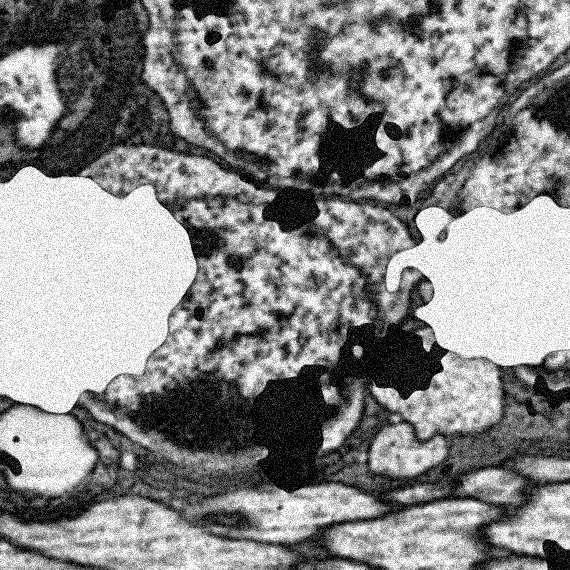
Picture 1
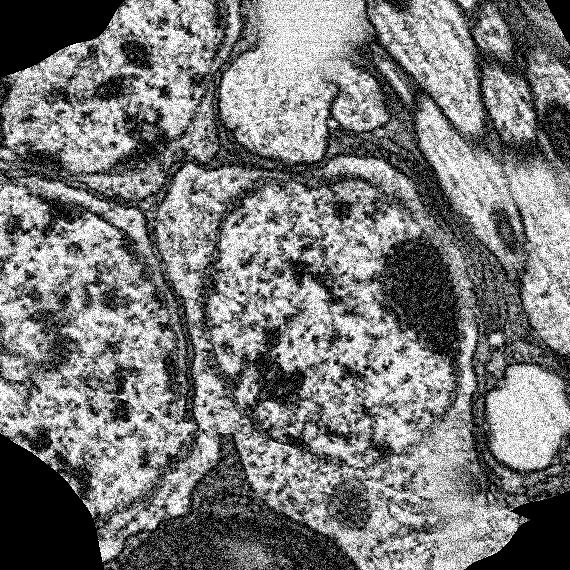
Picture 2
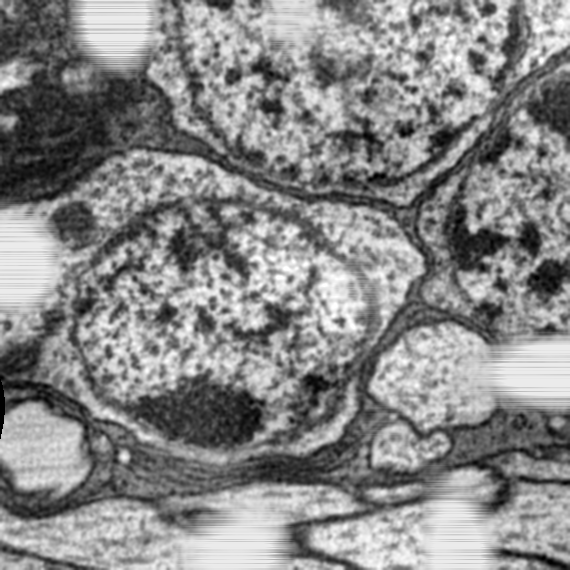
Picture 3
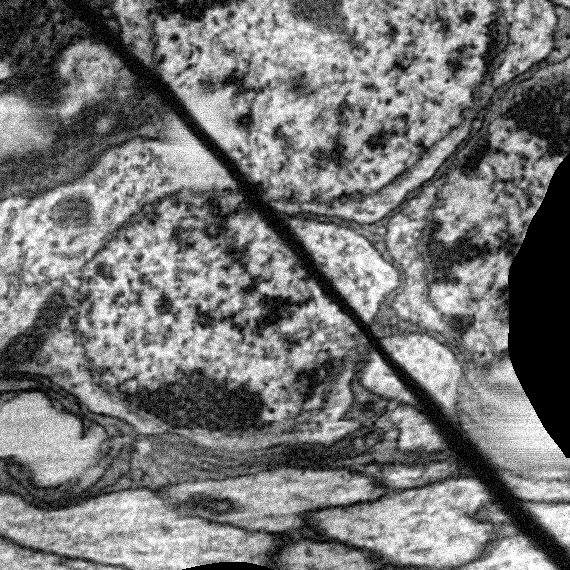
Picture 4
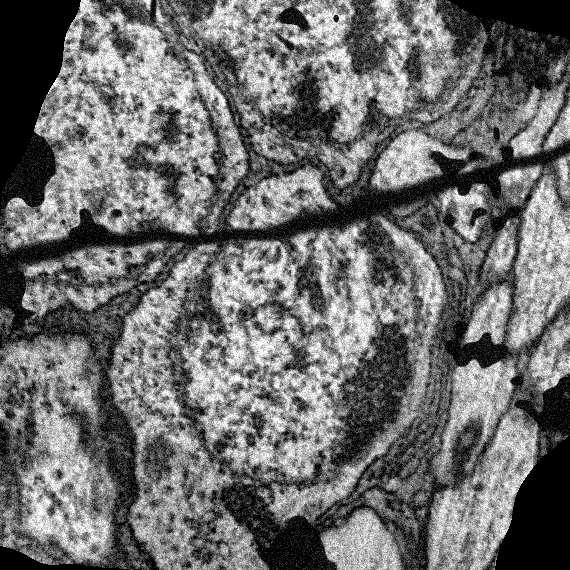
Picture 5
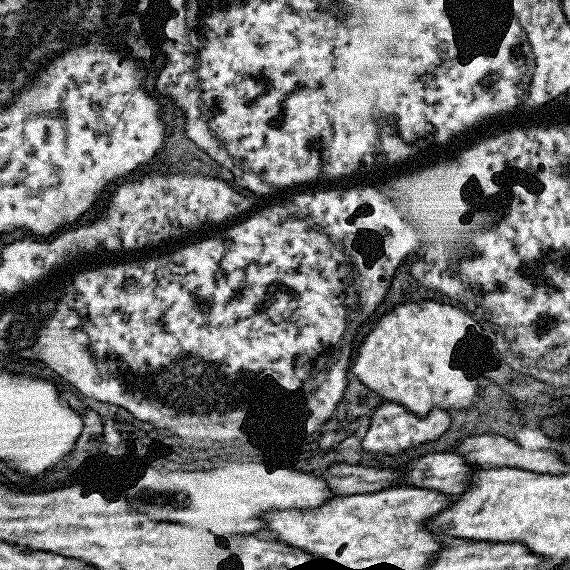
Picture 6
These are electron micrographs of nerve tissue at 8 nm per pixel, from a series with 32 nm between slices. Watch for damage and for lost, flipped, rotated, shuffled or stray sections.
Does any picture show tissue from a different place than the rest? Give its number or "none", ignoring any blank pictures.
none

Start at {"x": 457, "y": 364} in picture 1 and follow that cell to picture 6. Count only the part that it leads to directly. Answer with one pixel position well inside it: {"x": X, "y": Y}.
{"x": 427, "y": 356}

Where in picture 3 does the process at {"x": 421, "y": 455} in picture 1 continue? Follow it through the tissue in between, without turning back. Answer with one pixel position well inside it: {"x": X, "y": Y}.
{"x": 398, "y": 447}

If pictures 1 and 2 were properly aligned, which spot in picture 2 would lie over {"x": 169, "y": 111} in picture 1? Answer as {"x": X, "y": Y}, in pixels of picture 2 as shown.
{"x": 204, "y": 473}

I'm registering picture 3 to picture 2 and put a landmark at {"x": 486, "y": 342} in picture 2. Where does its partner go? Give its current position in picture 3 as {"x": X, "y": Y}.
{"x": 128, "y": 448}

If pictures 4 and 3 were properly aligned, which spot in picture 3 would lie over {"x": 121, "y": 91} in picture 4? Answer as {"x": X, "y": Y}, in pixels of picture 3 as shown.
{"x": 118, "y": 104}

